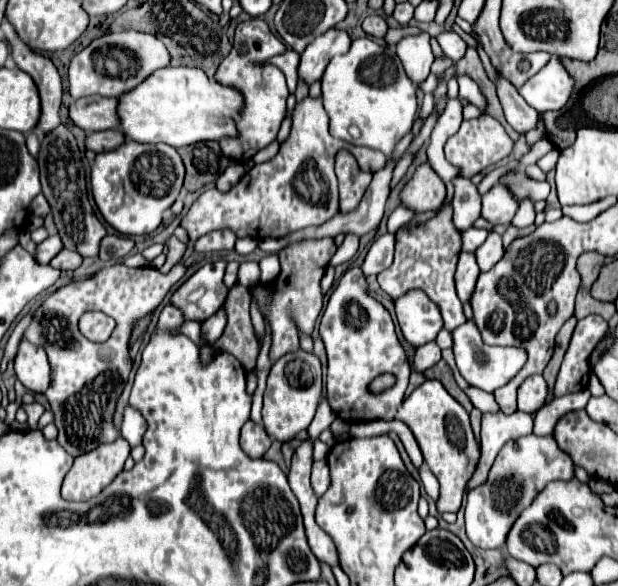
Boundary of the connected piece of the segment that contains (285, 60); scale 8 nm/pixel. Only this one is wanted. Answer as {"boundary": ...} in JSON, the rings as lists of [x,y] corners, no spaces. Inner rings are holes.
{"boundary":[[[287,48],[283,54],[277,54],[269,59],[269,63],[275,64],[287,78],[287,88],[293,94],[297,86],[297,66],[299,66],[299,54],[295,54],[291,48]]]}

